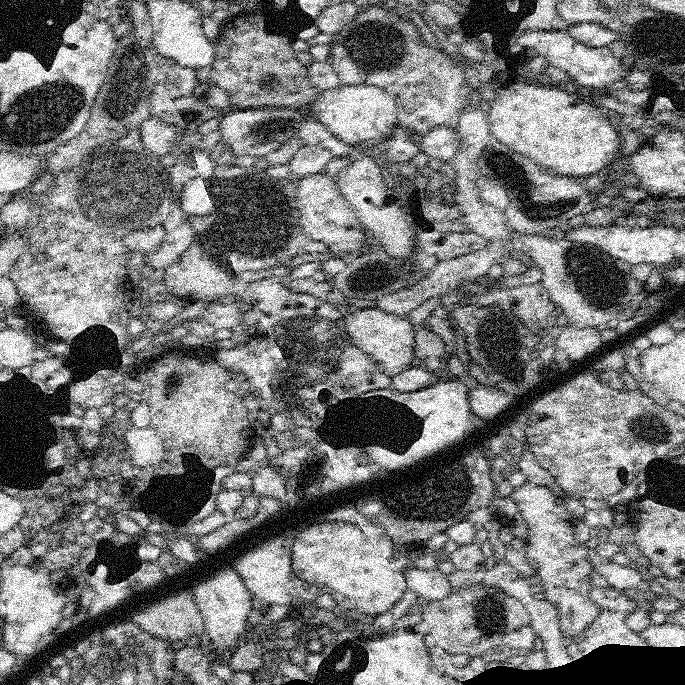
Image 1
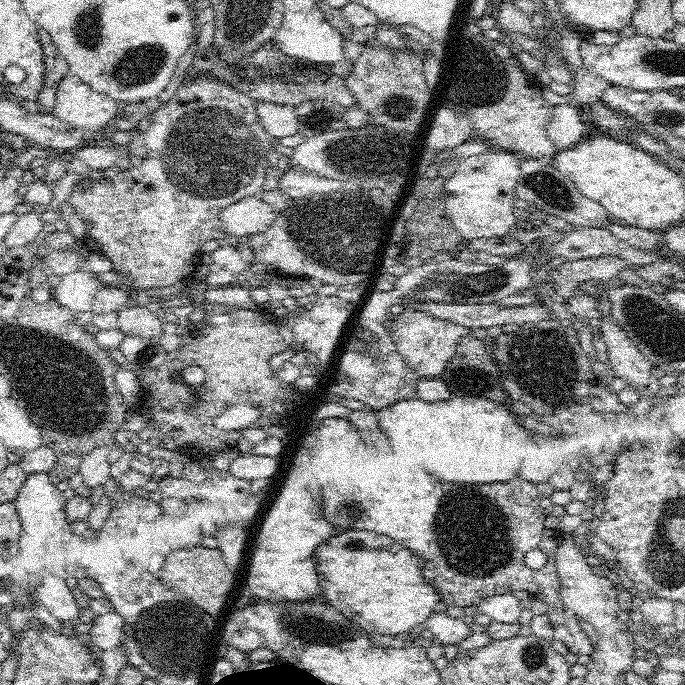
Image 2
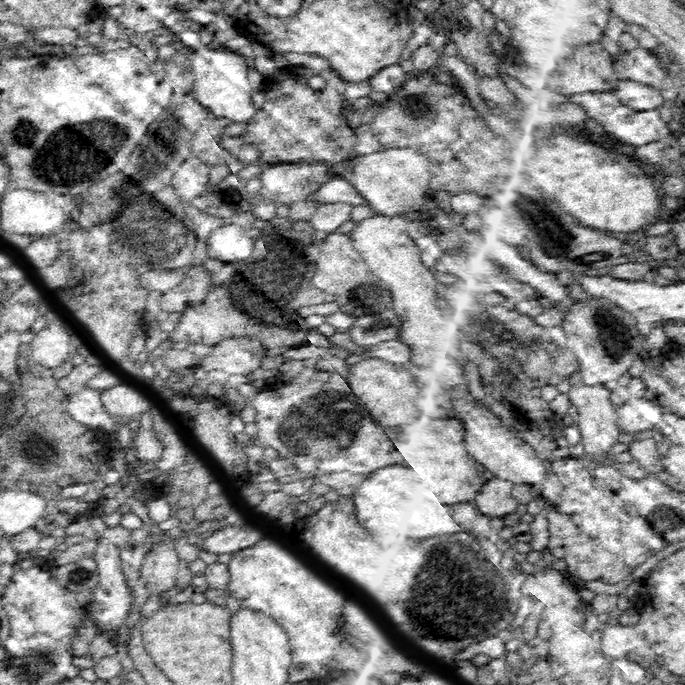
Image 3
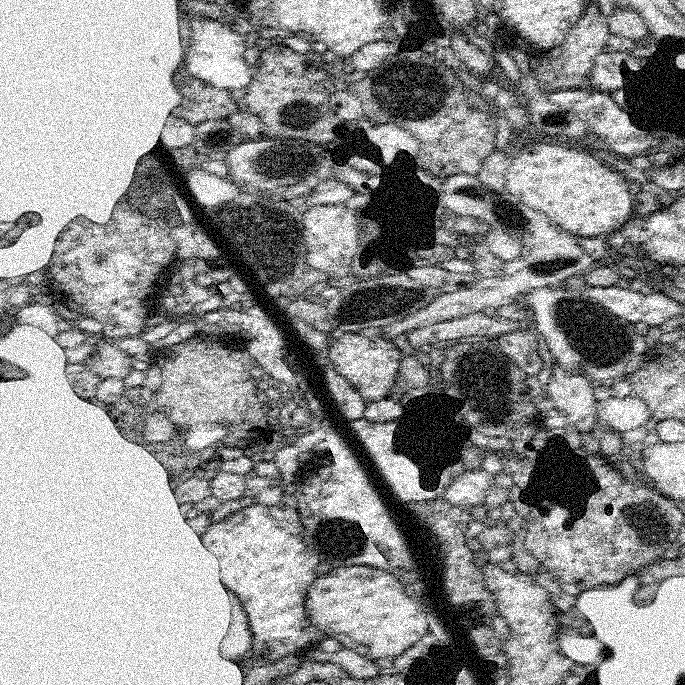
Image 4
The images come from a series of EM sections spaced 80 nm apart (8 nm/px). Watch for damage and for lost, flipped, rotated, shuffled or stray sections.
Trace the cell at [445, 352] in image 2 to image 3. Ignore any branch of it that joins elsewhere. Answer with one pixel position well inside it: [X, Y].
[389, 391]

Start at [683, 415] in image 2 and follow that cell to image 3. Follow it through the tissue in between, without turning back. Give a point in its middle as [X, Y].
[639, 415]

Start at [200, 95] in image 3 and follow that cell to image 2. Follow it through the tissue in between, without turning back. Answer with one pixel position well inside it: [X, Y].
[305, 36]

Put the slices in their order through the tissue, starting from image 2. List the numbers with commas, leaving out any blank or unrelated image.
2, 4, 1, 3

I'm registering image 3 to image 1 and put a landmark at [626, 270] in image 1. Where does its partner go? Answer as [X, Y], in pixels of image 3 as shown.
[645, 324]

